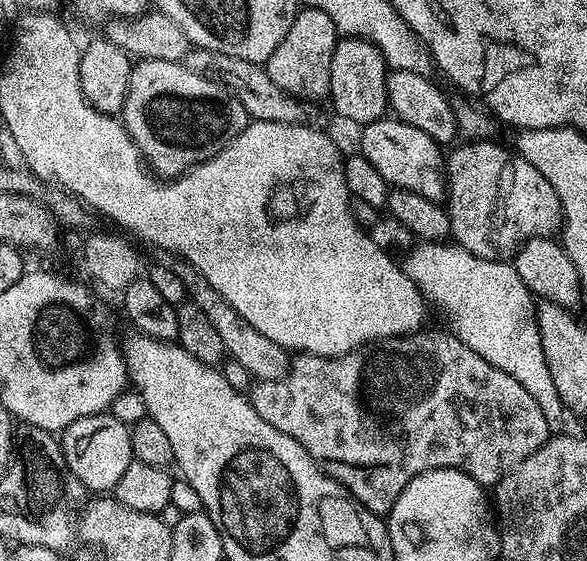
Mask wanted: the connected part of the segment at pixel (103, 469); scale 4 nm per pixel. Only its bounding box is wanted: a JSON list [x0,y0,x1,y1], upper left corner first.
[59,412,135,492]

